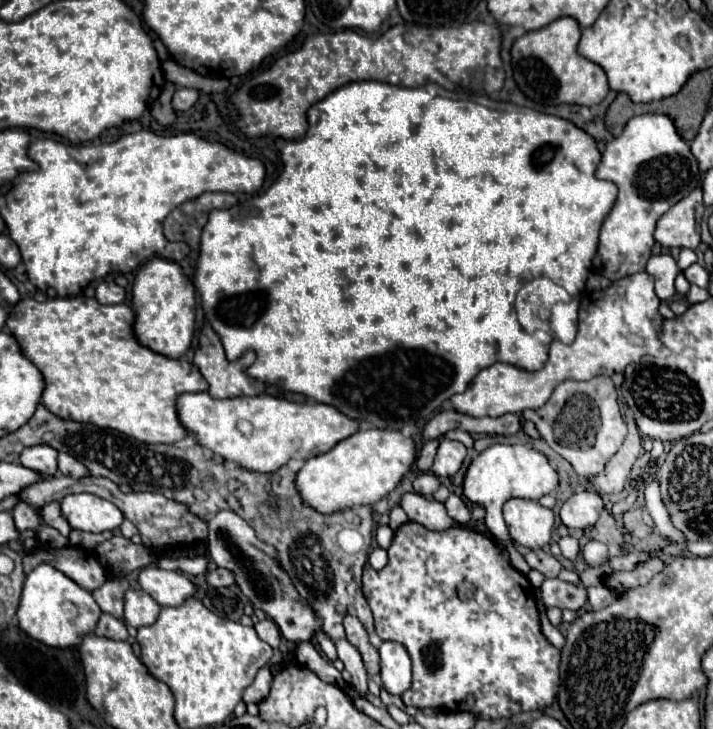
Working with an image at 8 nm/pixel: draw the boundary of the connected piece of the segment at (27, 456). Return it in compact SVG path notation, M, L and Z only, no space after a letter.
M45 444L31 446L31 448L23 450L21 464L39 474L55 476L57 474L57 450L53 450L51 446L45 446Z

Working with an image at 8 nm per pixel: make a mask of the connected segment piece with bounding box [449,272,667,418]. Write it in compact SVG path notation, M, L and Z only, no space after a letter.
M637 272L613 282L609 290L605 288L601 296L593 302L591 294L587 294L581 298L579 332L573 344L563 346L561 342L553 340L545 366L533 374L503 362L497 362L481 370L463 394L453 394L449 398L451 406L457 412L473 418L497 418L503 414L519 414L525 408L543 406L555 390L555 386L565 380L587 380L601 374L621 374L627 364L639 362L647 354L667 354L667 348L663 348L663 344L657 338L663 322L657 310L659 304L661 300L653 290L653 278L647 272Z

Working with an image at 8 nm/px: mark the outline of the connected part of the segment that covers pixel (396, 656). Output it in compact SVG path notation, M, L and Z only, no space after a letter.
M383 642L379 654L383 688L393 696L405 694L411 688L411 658L407 650L397 642Z

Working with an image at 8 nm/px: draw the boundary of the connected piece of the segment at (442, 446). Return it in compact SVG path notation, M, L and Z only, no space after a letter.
M441 438L431 472L435 476L439 476L439 478L453 476L461 468L465 454L467 454L467 448L461 442L453 442L453 440Z

